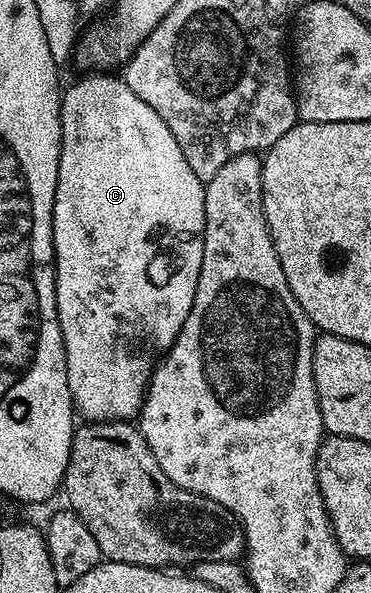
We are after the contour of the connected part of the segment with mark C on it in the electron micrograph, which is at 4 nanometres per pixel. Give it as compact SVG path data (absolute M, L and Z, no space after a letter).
M88 73L81 83L76 83L72 88L63 92L60 101L60 120L62 121L62 141L60 142L60 160L58 161L58 185L54 193L54 209L52 210L52 254L56 264L56 312L58 313L58 321L62 329L62 337L64 338L64 352L66 353L66 373L68 374L68 384L70 385L70 393L72 394L72 405L77 412L80 411L85 416L85 420L93 423L115 423L117 421L132 421L140 414L140 408L144 405L144 397L148 389L148 384L152 378L152 372L157 366L158 357L163 356L174 345L174 341L178 337L178 333L182 329L182 325L186 325L186 317L190 317L190 309L194 305L194 293L198 289L198 273L202 269L202 249L204 248L204 230L206 229L206 205L204 204L204 188L206 184L194 177L194 169L190 169L186 157L182 157L182 149L178 149L178 141L174 141L174 133L170 133L170 129L166 129L166 121L162 121L162 117L158 117L158 113L154 109L150 109L150 105L146 105L146 101L142 101L142 97L138 97L138 93L134 93L123 78L116 79L112 73Z

